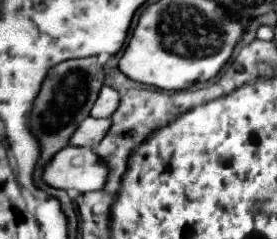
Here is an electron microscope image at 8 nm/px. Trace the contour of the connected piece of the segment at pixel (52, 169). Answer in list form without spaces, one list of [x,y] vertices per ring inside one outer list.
[[[67,146],[47,164],[43,180],[53,188],[93,192],[107,184],[107,164],[91,148]]]

